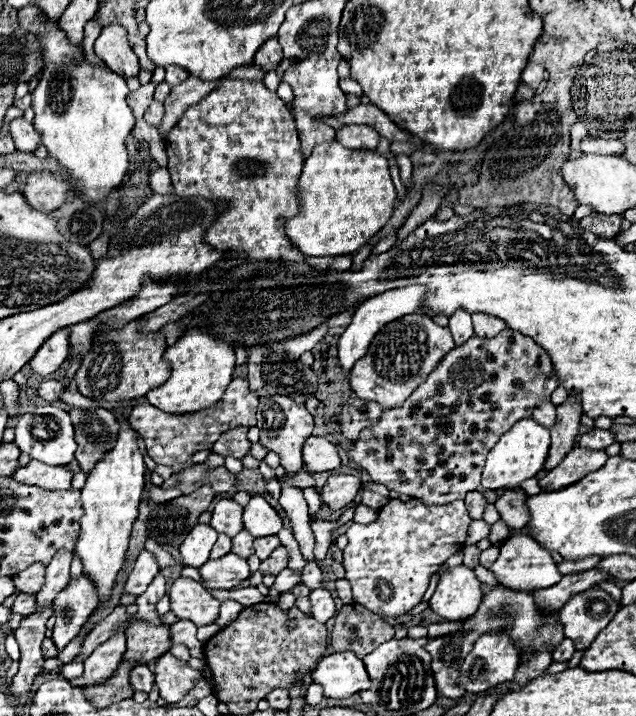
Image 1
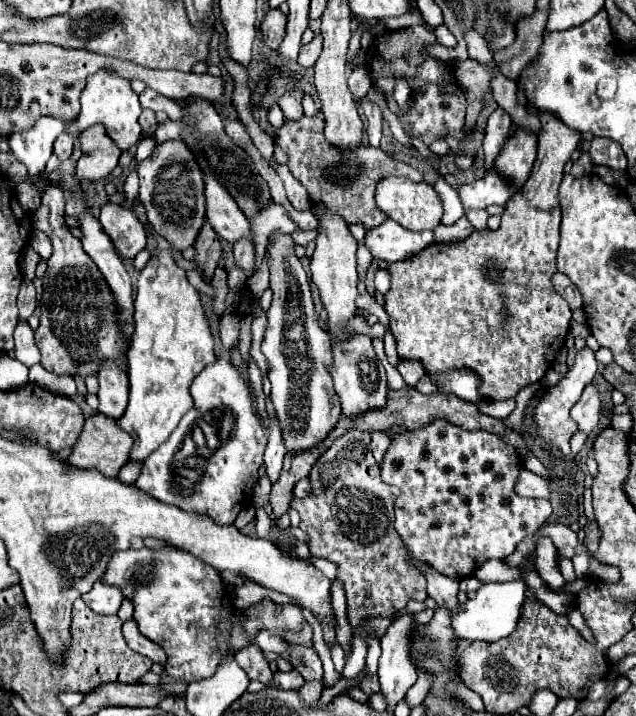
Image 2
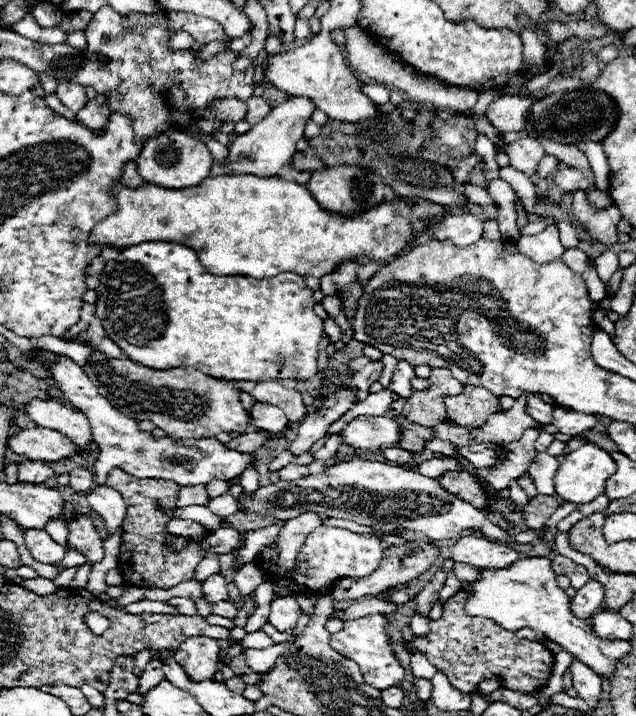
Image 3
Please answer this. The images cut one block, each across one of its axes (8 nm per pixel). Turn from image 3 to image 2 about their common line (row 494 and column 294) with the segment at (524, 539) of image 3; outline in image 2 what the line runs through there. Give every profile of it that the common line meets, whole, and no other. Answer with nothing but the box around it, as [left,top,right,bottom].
[262,232,342,454]

